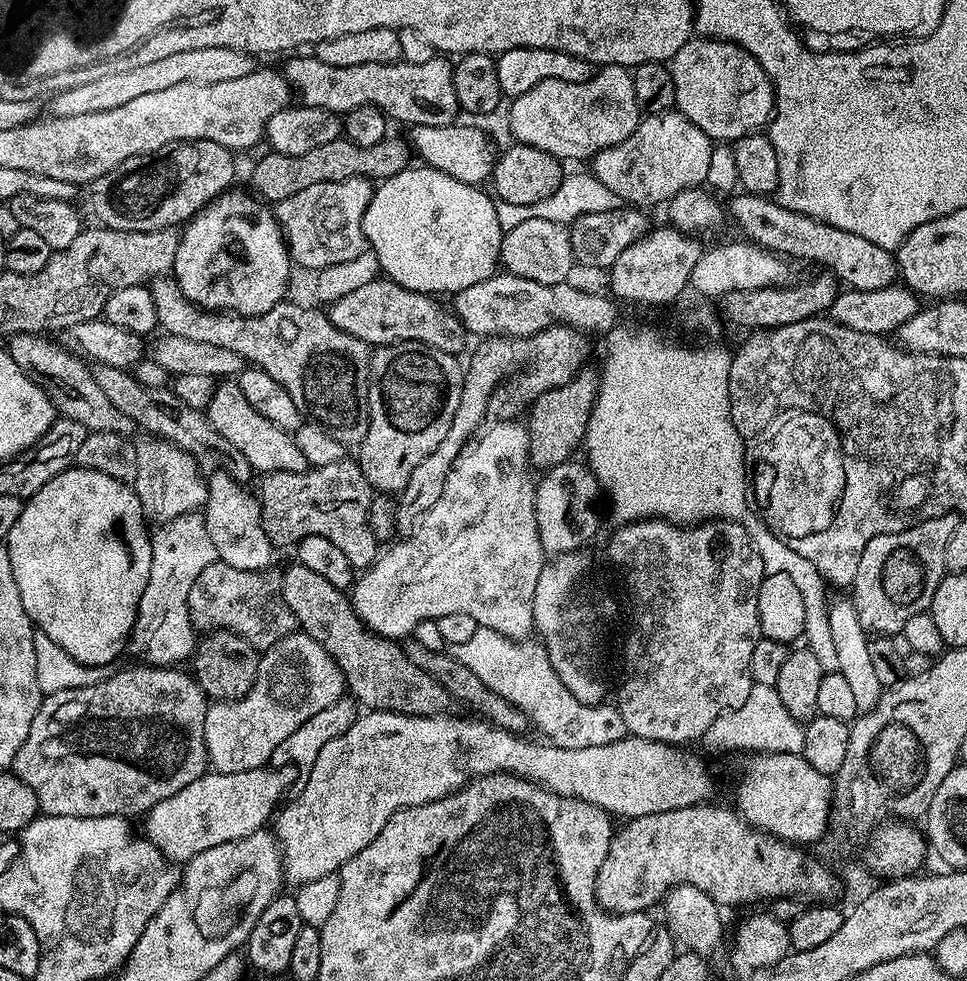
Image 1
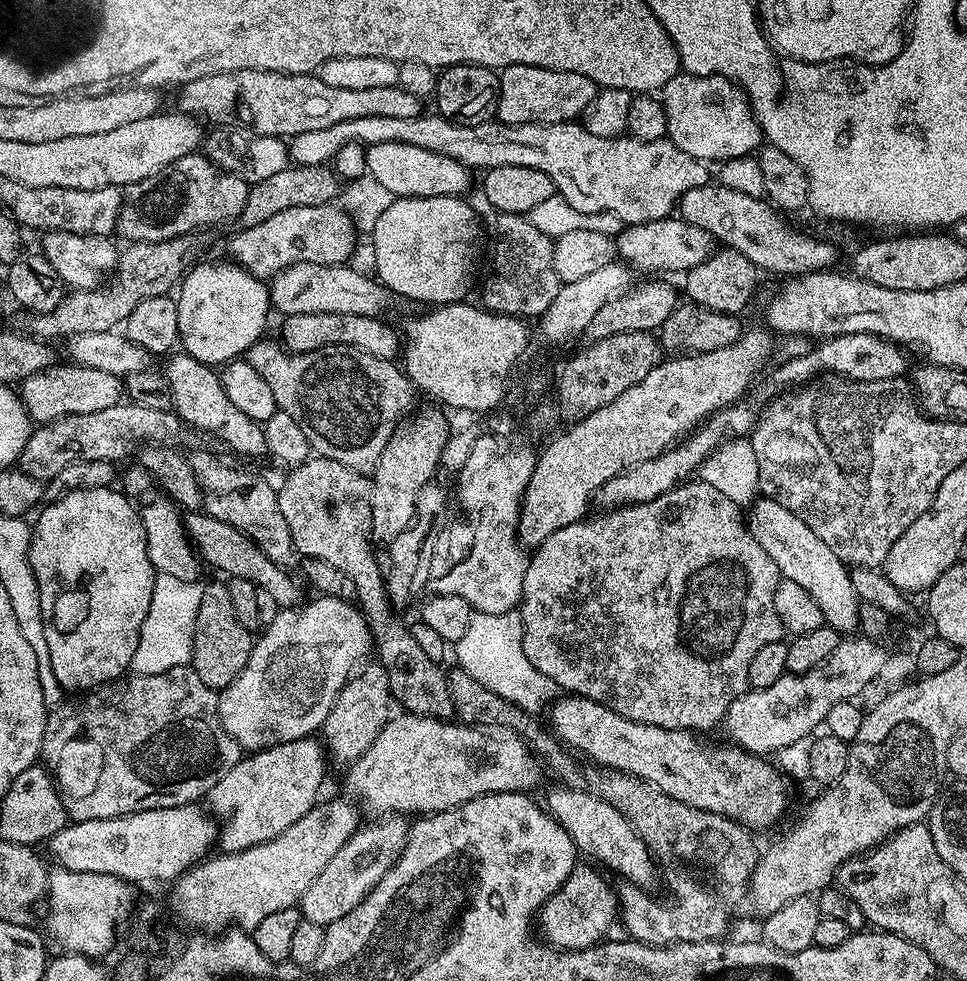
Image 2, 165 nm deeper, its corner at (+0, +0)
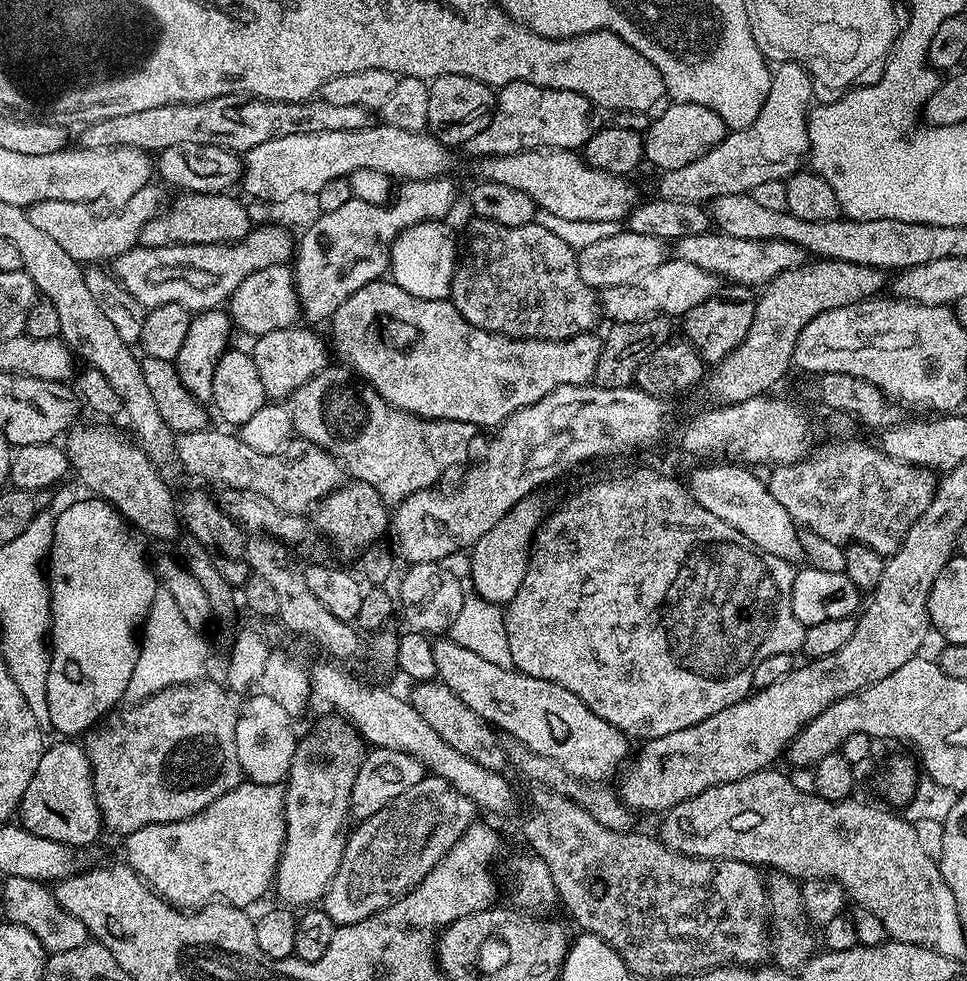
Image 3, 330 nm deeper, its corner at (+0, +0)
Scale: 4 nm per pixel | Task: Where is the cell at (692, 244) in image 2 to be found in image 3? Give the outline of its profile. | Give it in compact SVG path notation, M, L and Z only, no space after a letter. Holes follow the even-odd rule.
M709 230L702 234L694 234L690 238L675 241L675 259L682 262L694 262L694 266L702 266L710 274L718 278L725 276L725 281L745 286L766 286L778 274L791 268L799 268L805 263L806 253L803 248L794 246L785 240L751 240L750 238L734 238L719 230Z

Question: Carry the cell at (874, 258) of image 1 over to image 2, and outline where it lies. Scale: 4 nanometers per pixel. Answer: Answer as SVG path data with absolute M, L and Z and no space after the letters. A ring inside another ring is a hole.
M709 182L686 190L678 205L679 219L706 230L713 241L738 250L761 273L773 272L783 278L804 276L807 272L831 269L836 260L836 248L828 240L807 236L787 224L785 217L768 203L767 199L751 197L739 190L728 189L719 182Z

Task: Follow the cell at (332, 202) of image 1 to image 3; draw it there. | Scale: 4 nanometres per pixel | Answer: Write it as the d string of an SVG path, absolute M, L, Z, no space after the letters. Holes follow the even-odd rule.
M265 223L253 227L246 238L234 244L175 244L157 248L135 247L114 261L114 275L120 285L145 308L181 304L189 312L207 312L232 299L234 290L258 270L288 264L294 256L294 236L287 227Z

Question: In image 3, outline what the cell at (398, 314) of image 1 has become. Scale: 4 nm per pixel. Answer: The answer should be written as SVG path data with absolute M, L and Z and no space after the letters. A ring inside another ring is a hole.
M293 326L291 328L283 328L282 330L270 330L270 334L262 334L255 337L253 348L250 348L250 355L254 366L258 366L258 375L262 378L262 386L266 390L269 398L276 402L284 402L291 397L294 390L298 390L298 386L302 386L310 378L314 378L324 368L329 367L328 352L330 356L330 344L327 339L324 340L311 327Z

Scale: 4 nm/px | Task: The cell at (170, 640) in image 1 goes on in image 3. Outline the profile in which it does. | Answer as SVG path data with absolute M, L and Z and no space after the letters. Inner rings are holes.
M162 586L157 587L154 602L142 625L142 635L138 640L140 653L138 662L134 662L134 674L130 674L130 686L126 686L127 699L132 702L145 700L175 684L193 684L195 680L201 679L205 675L204 667L208 664L208 644L200 636L203 635L192 628L186 618L182 618L181 611L174 603L174 597Z

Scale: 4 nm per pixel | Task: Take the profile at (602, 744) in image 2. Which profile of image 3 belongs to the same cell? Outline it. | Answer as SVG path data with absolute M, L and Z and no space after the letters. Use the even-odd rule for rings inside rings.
M451 638L433 639L432 649L439 683L454 690L464 705L491 724L493 729L513 736L546 758L554 758L562 770L579 780L608 782L612 775L615 777L625 767L629 759L629 737L610 726L610 722L598 718L598 714L594 714L578 694L570 694L566 686L542 678L530 678L512 668L494 666L494 662L478 658L474 650L458 646L458 642Z

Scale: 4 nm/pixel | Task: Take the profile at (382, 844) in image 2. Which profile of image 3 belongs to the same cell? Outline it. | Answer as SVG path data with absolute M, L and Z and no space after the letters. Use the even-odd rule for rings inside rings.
M433 774L425 775L423 780L419 780L406 794L398 794L394 802L390 802L378 814L370 818L359 821L355 825L356 829L351 829L347 837L342 862L330 882L328 891L322 897L322 907L326 914L339 926L342 924L357 924L390 906L398 897L405 896L413 888L417 888L438 866L438 862L447 854L450 849L462 838L462 834L477 819L478 808L472 803L469 797L459 793L450 784Z

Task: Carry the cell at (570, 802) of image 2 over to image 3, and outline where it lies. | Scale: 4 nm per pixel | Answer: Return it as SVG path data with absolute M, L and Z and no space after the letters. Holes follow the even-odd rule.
M320 664L313 669L311 668L310 690L315 699L317 697L320 701L334 707L331 709L334 709L339 715L344 716L349 723L355 725L356 731L360 733L360 736L369 745L384 749L394 749L399 752L408 752L419 760L427 771L450 782L459 793L469 797L472 803L481 811L486 810L500 814L513 806L514 792L505 779L506 776L503 773L486 770L485 767L478 765L472 759L458 754L452 746L447 746L446 742L442 742L442 738L439 738L438 734L435 734L430 726L427 726L425 719L414 710L411 701L407 699L402 700L400 697L390 694L382 688L372 688L356 680L348 673L328 664Z

